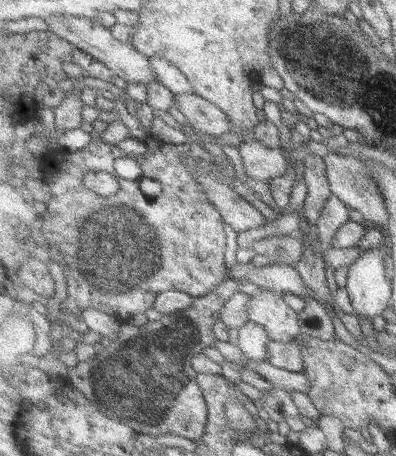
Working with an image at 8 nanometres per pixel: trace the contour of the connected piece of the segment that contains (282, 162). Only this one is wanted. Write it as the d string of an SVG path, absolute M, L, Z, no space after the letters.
M255 140L242 142L237 148L243 160L247 177L267 185L273 178L286 174L289 167L287 151L282 147L272 148Z

